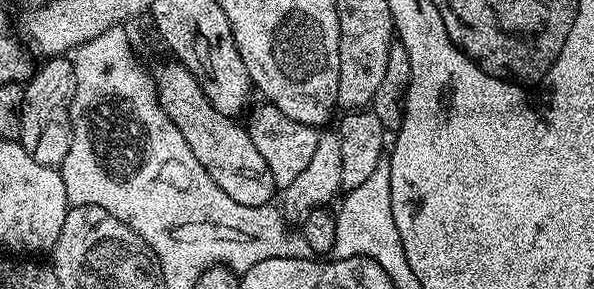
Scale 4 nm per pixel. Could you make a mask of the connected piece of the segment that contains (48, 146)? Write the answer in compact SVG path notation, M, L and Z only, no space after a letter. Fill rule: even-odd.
M52 57L35 68L24 87L24 104L20 118L19 144L38 161L38 165L59 168L72 140L72 102L76 92L74 65L68 57Z

